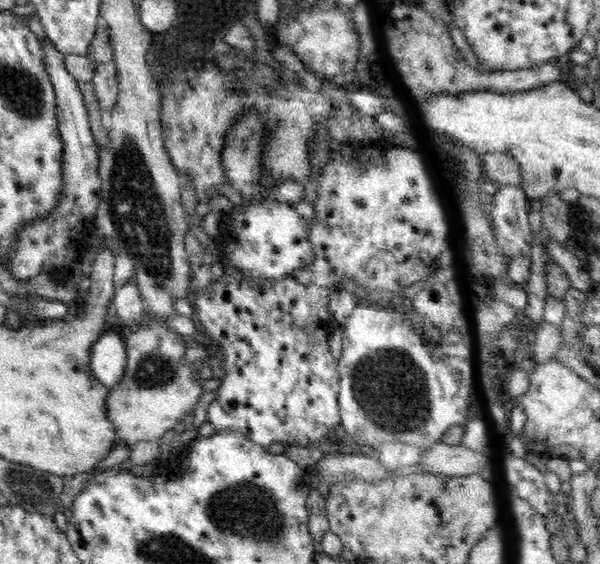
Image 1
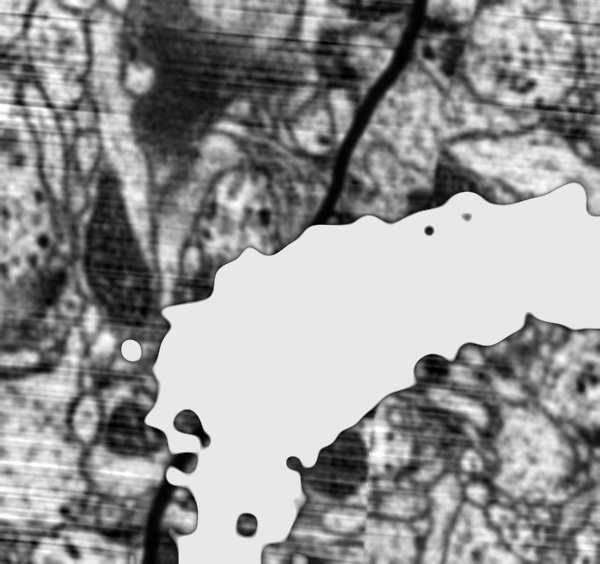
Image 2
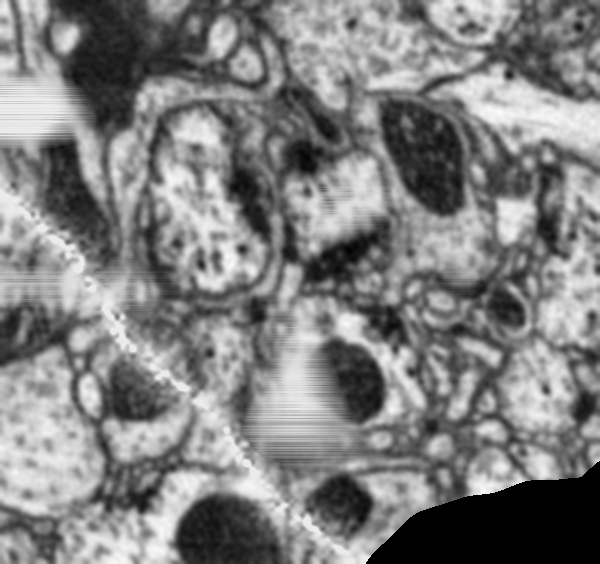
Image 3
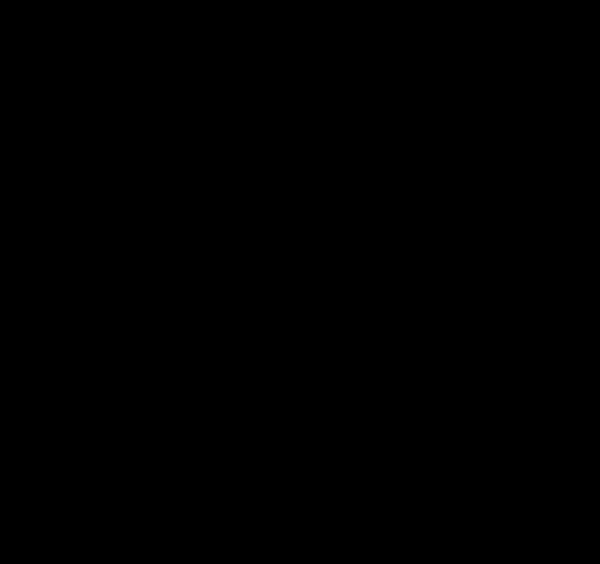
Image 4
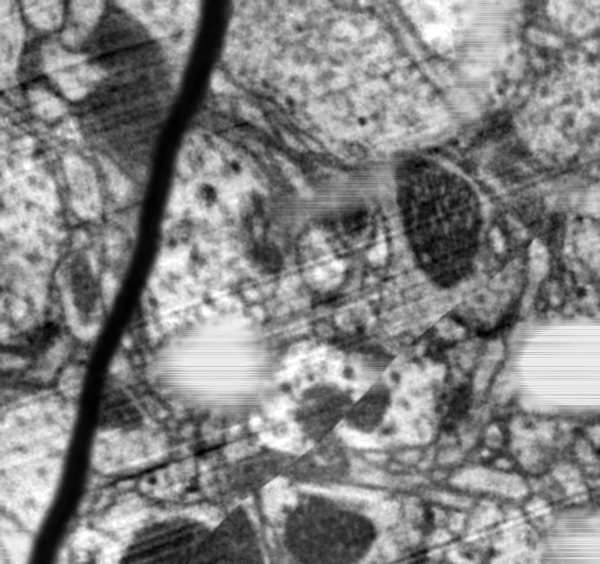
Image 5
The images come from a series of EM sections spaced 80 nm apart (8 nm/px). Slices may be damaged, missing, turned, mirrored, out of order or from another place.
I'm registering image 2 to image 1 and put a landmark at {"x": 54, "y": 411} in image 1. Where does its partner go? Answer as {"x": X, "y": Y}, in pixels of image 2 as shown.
{"x": 21, "y": 463}

